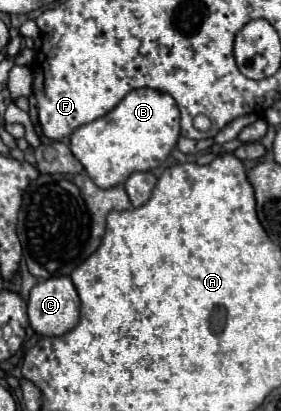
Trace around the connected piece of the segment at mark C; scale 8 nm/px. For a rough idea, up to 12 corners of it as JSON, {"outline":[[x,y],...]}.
{"outline":[[70,277],[36,283],[28,319],[56,337],[76,327],[80,299]]}

